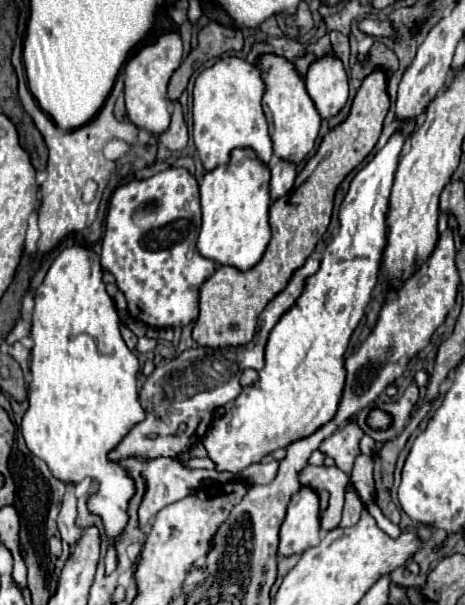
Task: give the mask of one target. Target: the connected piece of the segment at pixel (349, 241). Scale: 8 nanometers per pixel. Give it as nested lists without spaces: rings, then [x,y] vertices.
[[[397,130],[389,138],[389,142],[373,156],[373,160],[355,174],[349,192],[339,208],[339,234],[325,248],[319,272],[307,278],[305,292],[299,296],[297,304],[281,316],[281,320],[269,334],[269,342],[265,348],[265,366],[259,372],[261,380],[253,386],[247,386],[245,394],[241,394],[233,402],[231,410],[223,418],[215,420],[205,434],[203,444],[209,452],[209,458],[217,464],[217,470],[227,470],[239,476],[239,472],[249,464],[261,462],[263,456],[273,454],[275,450],[285,450],[293,442],[315,434],[325,422],[335,418],[337,406],[341,402],[341,390],[345,386],[345,350],[349,346],[353,330],[365,314],[367,302],[371,300],[371,292],[377,284],[377,272],[387,246],[389,194],[403,144],[405,134]]]

